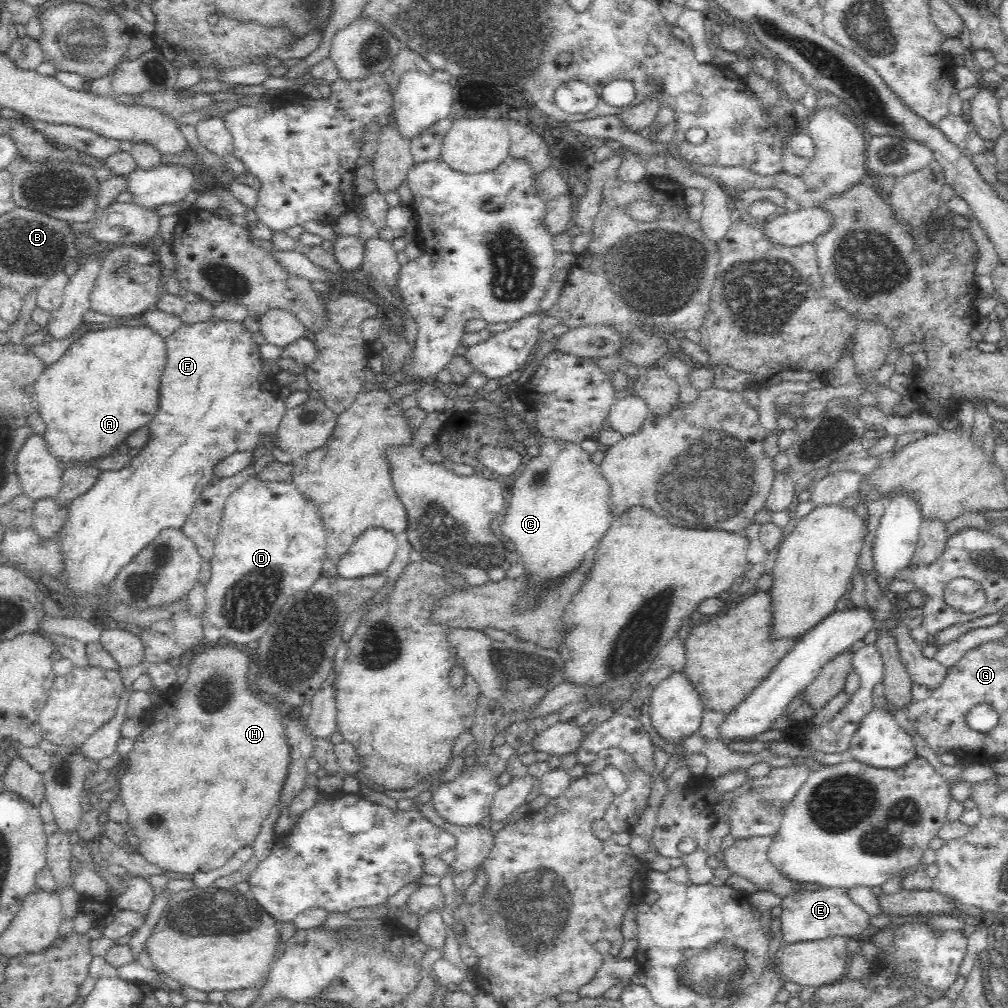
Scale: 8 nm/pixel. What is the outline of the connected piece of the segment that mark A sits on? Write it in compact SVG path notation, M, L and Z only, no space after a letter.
M148 326L105 328L84 333L64 356L47 366L33 388L36 411L44 421L45 449L63 466L96 467L96 462L118 452L126 438L152 422L160 410L160 380L167 359L165 339Z

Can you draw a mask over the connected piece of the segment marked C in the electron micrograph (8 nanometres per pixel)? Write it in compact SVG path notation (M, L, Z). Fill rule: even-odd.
M542 436L542 444L540 444L538 455L526 458L525 463L519 471L519 475L515 477L511 488L511 498L506 504L505 513L498 517L502 533L506 535L508 541L514 542L514 550L518 552L518 556L520 556L520 564L522 564L522 568L524 568L524 581L526 581L526 584L524 584L524 587L526 587L524 588L524 592L520 594L520 598L518 598L518 600L514 602L514 606L512 606L512 614L526 614L526 612L538 609L539 605L546 599L546 596L549 596L548 592L554 590L562 580L566 580L566 576L570 576L570 574L588 558L586 554L588 554L594 546L597 547L601 538L606 535L606 530L611 528L612 518L607 507L607 484L605 484L605 480L603 480L601 476L596 476L597 466L591 463L589 456L590 453L584 451L578 444L571 444L571 442L553 440L553 438L545 438Z

